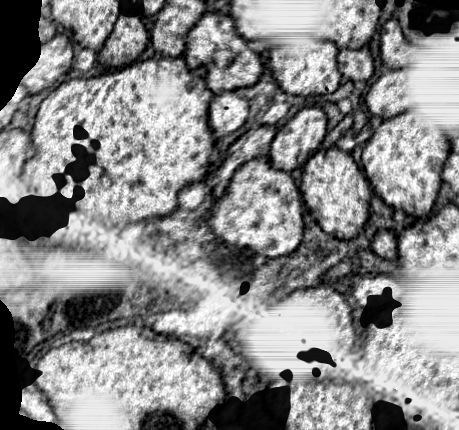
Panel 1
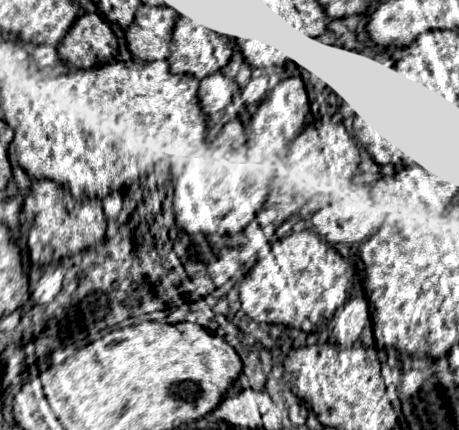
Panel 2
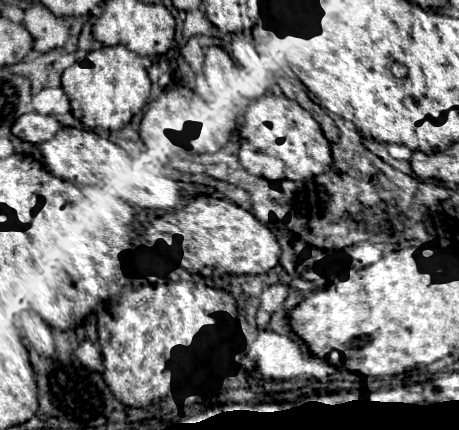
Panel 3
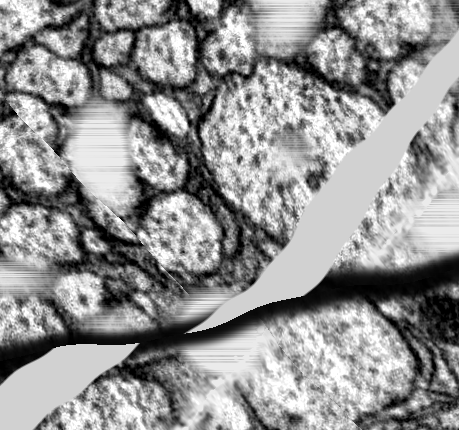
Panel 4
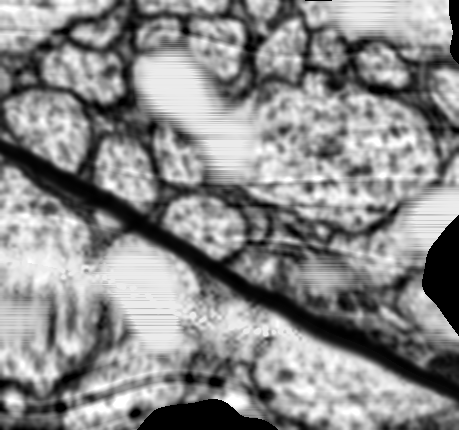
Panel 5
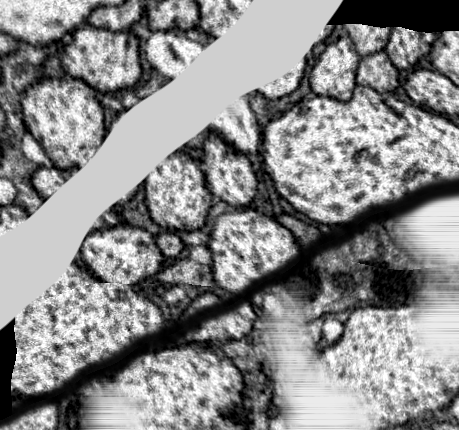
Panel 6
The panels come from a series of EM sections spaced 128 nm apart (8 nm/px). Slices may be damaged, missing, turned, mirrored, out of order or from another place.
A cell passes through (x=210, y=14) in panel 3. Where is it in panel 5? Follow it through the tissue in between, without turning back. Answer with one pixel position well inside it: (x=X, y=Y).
(x=219, y=46)

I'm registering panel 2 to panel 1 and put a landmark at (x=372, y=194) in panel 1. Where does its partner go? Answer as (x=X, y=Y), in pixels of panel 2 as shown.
(x=363, y=157)

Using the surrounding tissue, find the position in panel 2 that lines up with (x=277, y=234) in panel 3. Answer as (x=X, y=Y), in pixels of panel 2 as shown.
(x=238, y=285)

